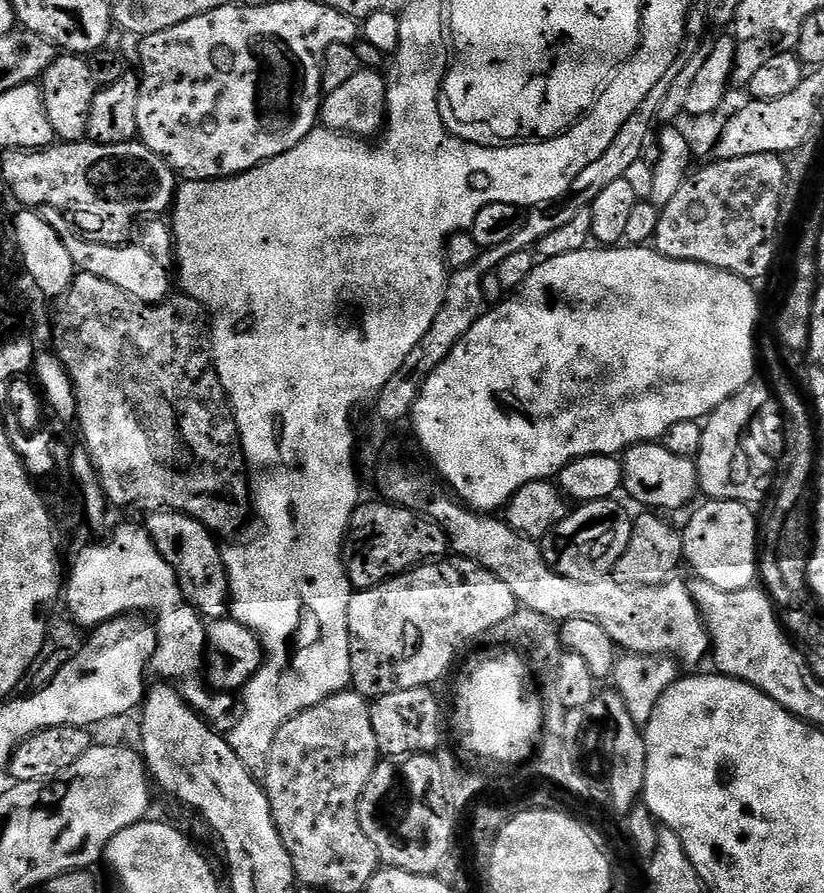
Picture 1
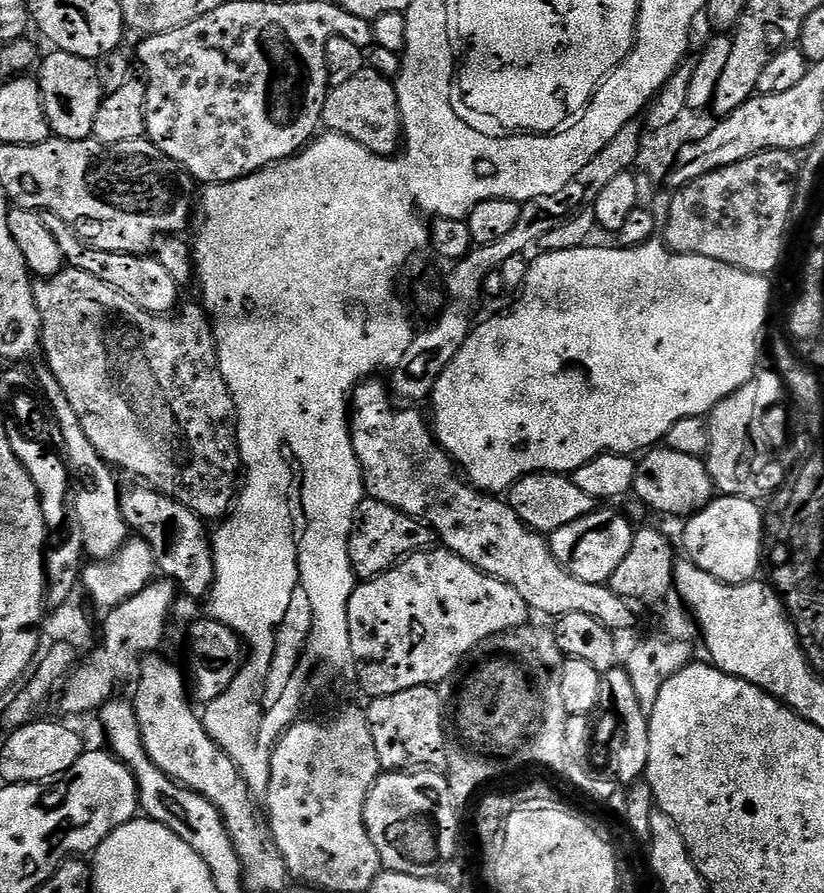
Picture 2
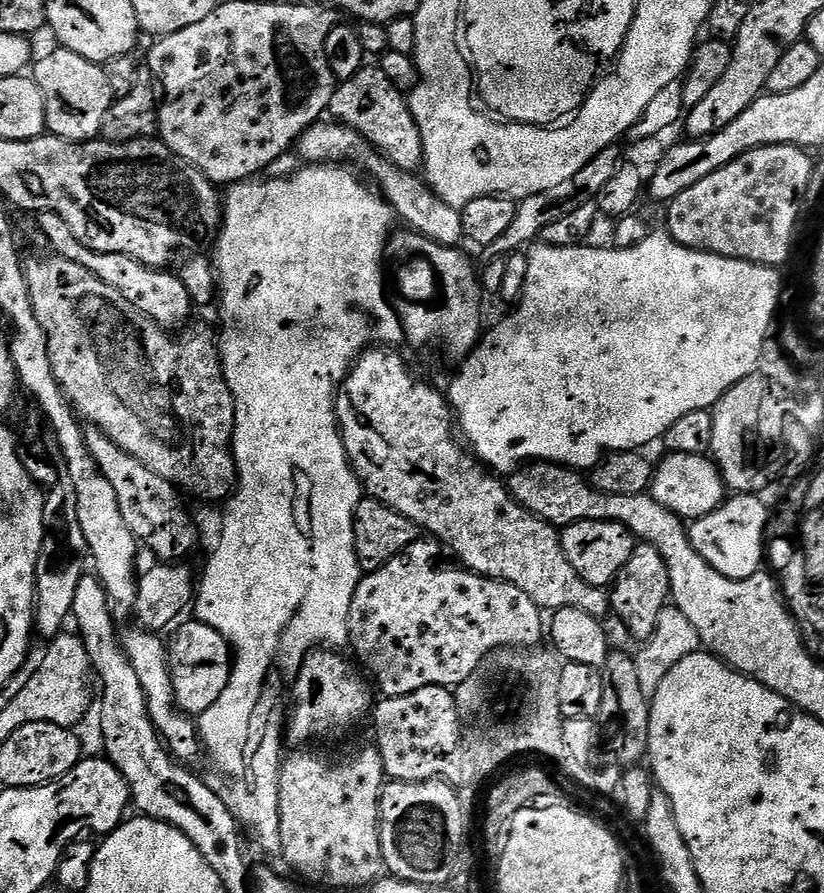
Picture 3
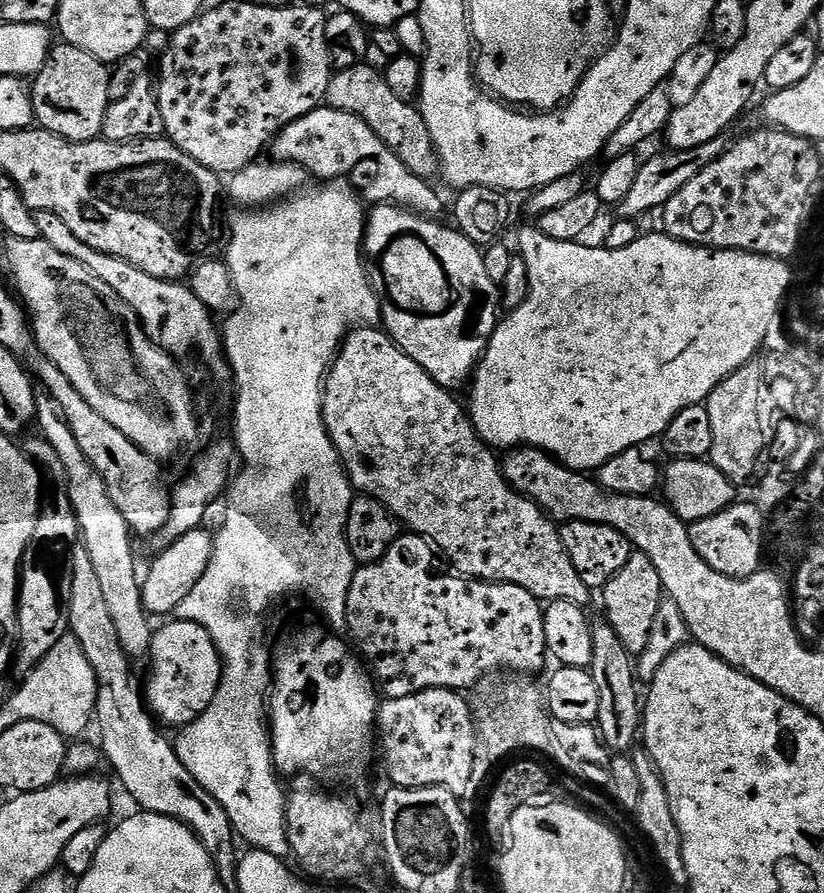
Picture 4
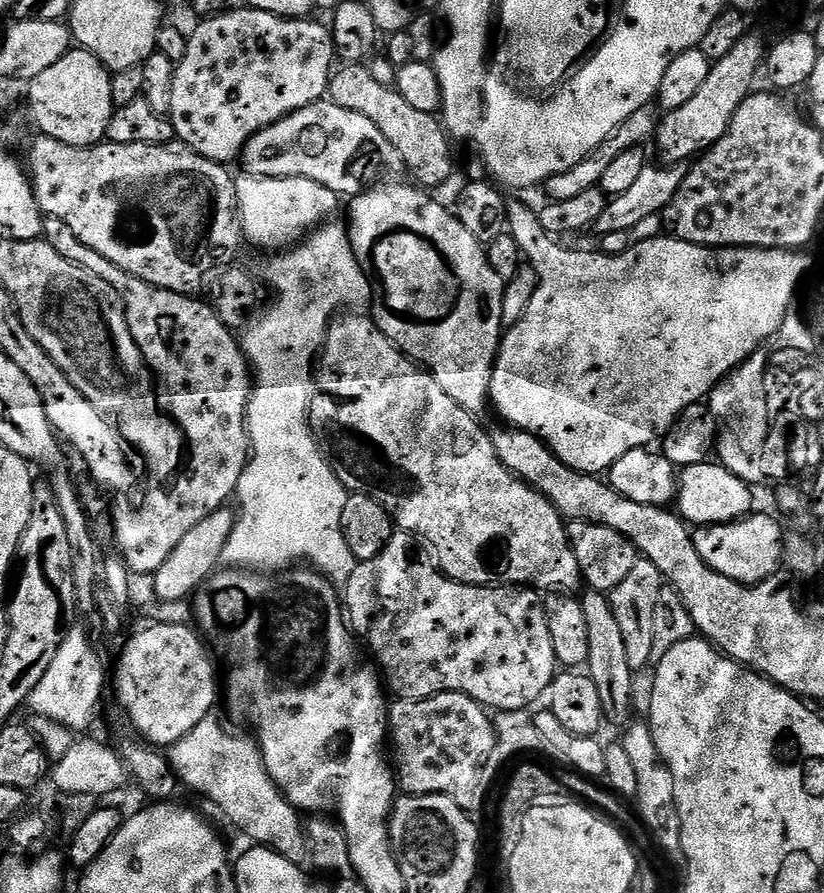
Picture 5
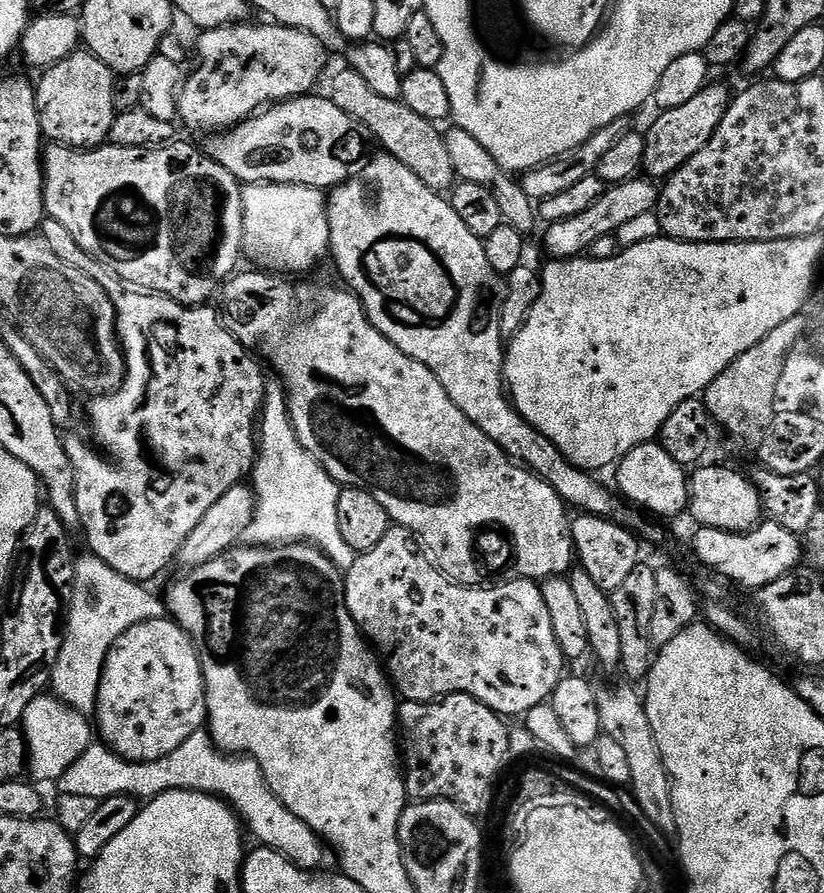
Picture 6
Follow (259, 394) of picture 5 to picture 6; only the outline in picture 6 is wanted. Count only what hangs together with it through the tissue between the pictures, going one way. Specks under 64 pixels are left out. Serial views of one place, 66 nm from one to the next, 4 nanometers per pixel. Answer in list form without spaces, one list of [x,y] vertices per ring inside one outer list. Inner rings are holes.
[[[269,387],[258,425],[258,455],[250,473],[250,484],[256,493],[256,513],[244,540],[252,546],[275,546],[307,542],[321,548],[341,570],[356,561],[357,553],[346,546],[338,530],[338,498],[341,485],[298,442],[288,417],[288,401],[283,387]]]

